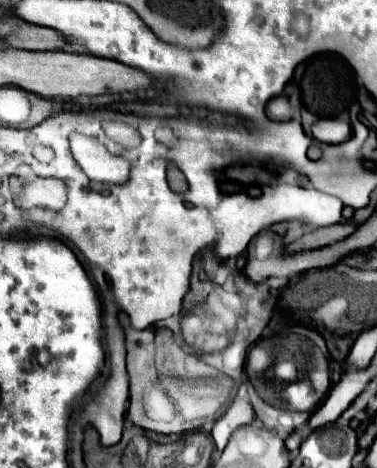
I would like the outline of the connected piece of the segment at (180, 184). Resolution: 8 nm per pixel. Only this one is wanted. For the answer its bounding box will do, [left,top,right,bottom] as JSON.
[168,165,188,191]

